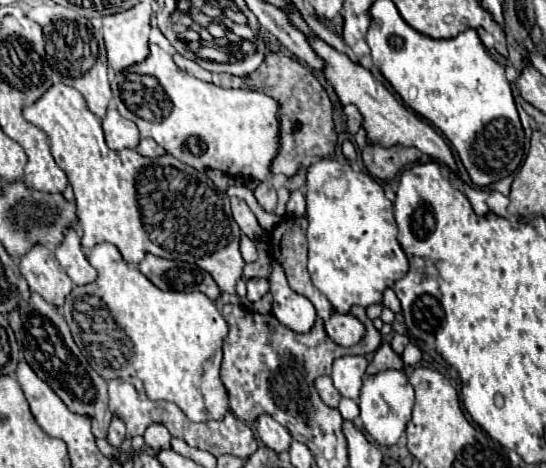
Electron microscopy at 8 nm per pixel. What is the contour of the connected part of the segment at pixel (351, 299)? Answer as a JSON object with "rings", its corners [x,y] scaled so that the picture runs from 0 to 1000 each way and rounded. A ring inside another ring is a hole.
{"rings":[[[581,342],[581,346],[570,350],[566,363],[562,363],[562,470],[566,470],[566,487],[562,487],[562,517],[566,517],[566,585],[570,585],[570,598],[573,598],[573,611],[577,611],[588,628],[595,628],[599,641],[603,641],[603,645],[610,650],[610,658],[614,658],[614,671],[603,679],[599,709],[603,709],[603,718],[606,718],[617,735],[625,735],[625,739],[650,739],[654,726],[661,726],[661,718],[668,714],[668,701],[665,701],[665,692],[661,692],[650,675],[639,671],[643,654],[665,654],[665,658],[672,658],[672,654],[679,654],[679,650],[701,645],[701,624],[705,624],[709,615],[716,615],[716,611],[723,607],[723,598],[738,594],[738,590],[745,585],[745,577],[749,577],[745,547],[742,547],[742,538],[734,534],[734,526],[727,521],[727,479],[723,479],[723,466],[720,466],[720,436],[705,423],[701,402],[698,402],[676,372],[650,368],[650,363],[639,355],[639,346],[625,350],[625,346],[617,346],[617,342]],[[599,389],[610,389],[606,402],[592,402]]]}

